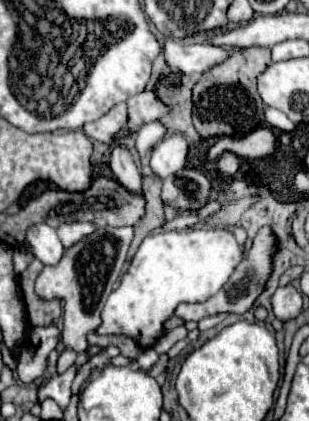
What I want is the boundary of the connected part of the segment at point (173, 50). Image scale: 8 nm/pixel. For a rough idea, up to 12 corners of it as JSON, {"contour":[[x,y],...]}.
{"contour":[[165,41],[167,65],[201,75],[231,57],[219,45]]}

